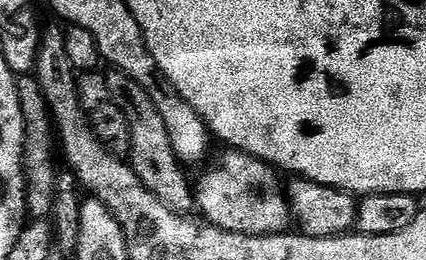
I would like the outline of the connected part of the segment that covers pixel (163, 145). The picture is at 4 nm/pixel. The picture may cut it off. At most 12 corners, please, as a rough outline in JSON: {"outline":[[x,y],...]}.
{"outline":[[105,74],[130,128],[128,164],[173,213],[195,208],[187,170],[148,91]]}

